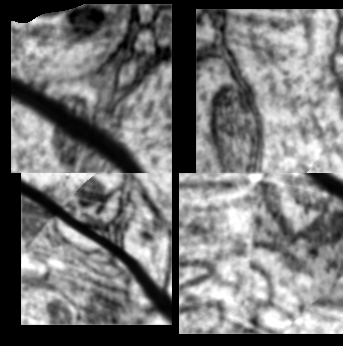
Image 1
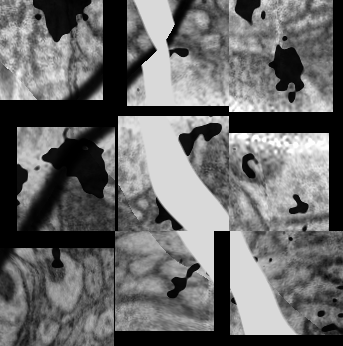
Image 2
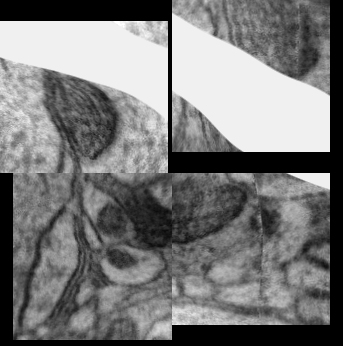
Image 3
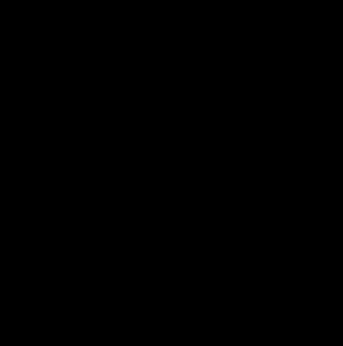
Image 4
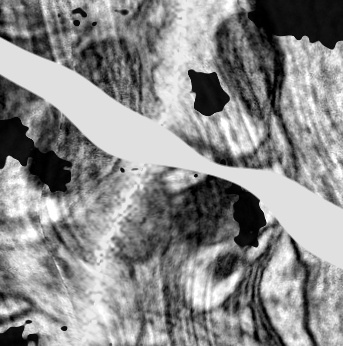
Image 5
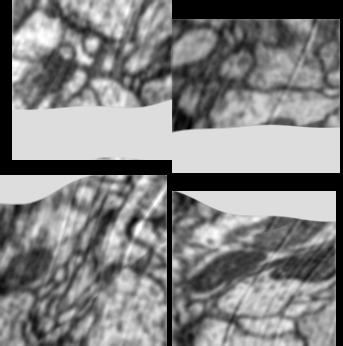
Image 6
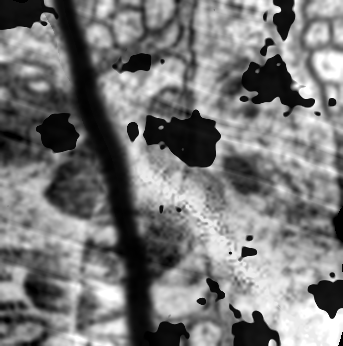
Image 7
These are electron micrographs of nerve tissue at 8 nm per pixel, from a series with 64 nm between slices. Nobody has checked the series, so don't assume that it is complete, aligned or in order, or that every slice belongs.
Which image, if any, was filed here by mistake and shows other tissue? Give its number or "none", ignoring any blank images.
6

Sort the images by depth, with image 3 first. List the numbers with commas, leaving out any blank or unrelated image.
3, 5, 1, 2, 7

